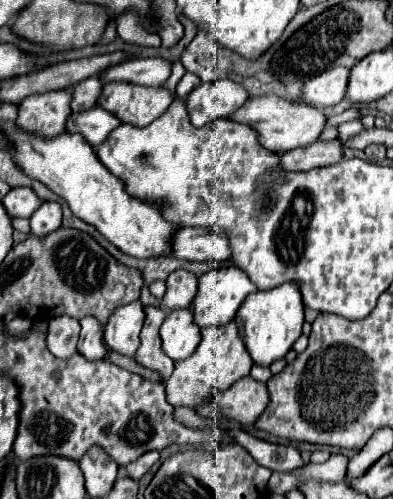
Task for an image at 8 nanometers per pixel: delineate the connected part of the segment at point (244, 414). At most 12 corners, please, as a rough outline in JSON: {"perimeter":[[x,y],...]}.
{"perimeter":[[250,376],[216,394],[222,414],[254,426],[268,408],[266,384]]}

